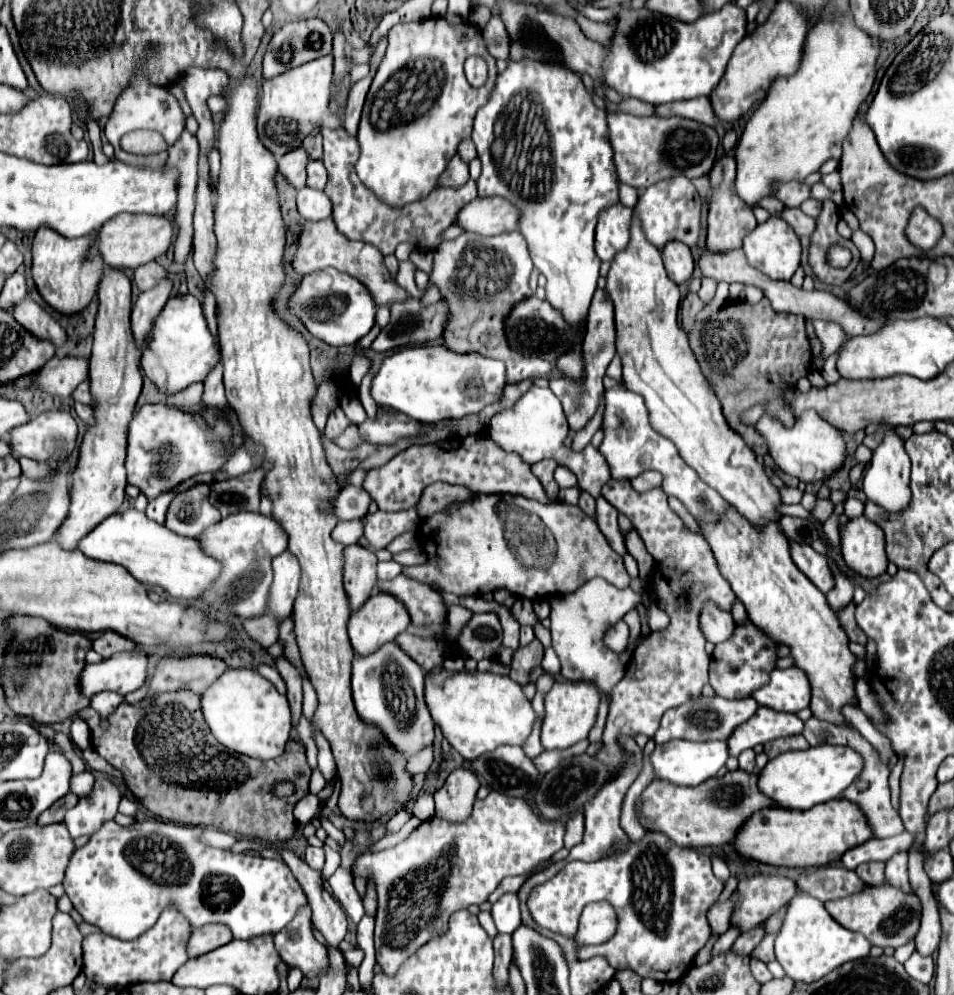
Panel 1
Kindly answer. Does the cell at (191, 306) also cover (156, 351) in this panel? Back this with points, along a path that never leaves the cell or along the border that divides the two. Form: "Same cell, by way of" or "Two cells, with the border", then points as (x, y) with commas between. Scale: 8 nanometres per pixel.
Same cell, by way of (169, 328)

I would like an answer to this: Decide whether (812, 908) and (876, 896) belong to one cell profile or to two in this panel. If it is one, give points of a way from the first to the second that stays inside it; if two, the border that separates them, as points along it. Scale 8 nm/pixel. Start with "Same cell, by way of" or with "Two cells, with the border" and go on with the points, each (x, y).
Two cells, with the border (824, 902), (825, 909), (827, 909), (837, 923), (840, 923), (845, 929), (849, 929), (849, 931), (863, 934), (871, 942), (872, 946)

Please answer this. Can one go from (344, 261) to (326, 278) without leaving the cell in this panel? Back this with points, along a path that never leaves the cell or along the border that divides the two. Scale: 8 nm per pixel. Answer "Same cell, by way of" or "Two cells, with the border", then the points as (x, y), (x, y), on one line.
Two cells, with the border (304, 276), (321, 269), (335, 268), (337, 271), (342, 271), (358, 279), (367, 288), (369, 293)

